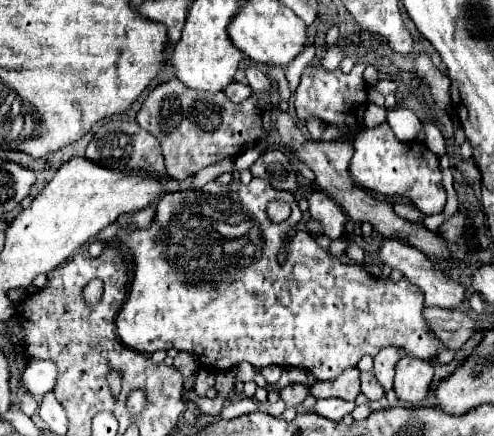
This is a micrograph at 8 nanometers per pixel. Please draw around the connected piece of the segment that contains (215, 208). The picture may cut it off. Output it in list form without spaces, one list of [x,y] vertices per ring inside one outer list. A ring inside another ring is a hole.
[[[253,178],[247,186],[237,182],[237,184],[227,184],[221,186],[217,182],[209,182],[203,186],[203,190],[185,190],[185,192],[173,192],[173,194],[165,194],[157,206],[157,216],[155,222],[151,224],[151,228],[147,230],[135,230],[135,232],[123,232],[117,240],[117,246],[123,248],[129,258],[133,260],[133,282],[129,288],[129,296],[122,304],[119,314],[117,314],[117,334],[121,338],[121,342],[137,352],[145,352],[145,354],[153,354],[157,350],[185,350],[195,354],[197,358],[203,356],[203,366],[209,370],[229,370],[239,366],[241,362],[249,362],[255,368],[265,368],[265,366],[279,366],[279,368],[303,368],[309,374],[313,374],[317,380],[329,380],[335,378],[337,374],[341,374],[345,368],[353,368],[359,364],[359,360],[363,356],[377,356],[377,352],[381,348],[387,346],[395,346],[399,350],[403,350],[409,356],[415,356],[419,360],[429,360],[435,364],[439,352],[443,352],[447,346],[433,336],[425,316],[423,316],[423,292],[407,282],[407,278],[401,278],[399,282],[391,282],[389,278],[379,280],[373,274],[369,274],[361,264],[343,264],[339,258],[333,258],[329,254],[329,250],[321,248],[317,244],[317,240],[307,234],[307,232],[299,232],[295,230],[293,236],[289,236],[289,232],[297,226],[297,222],[301,220],[301,210],[295,202],[295,196],[291,192],[285,190],[275,190],[269,182],[263,182],[261,178]],[[271,200],[285,200],[291,204],[291,216],[281,222],[281,224],[273,224],[267,218],[267,204]],[[285,248],[287,256],[285,262],[277,260],[279,250]]]

